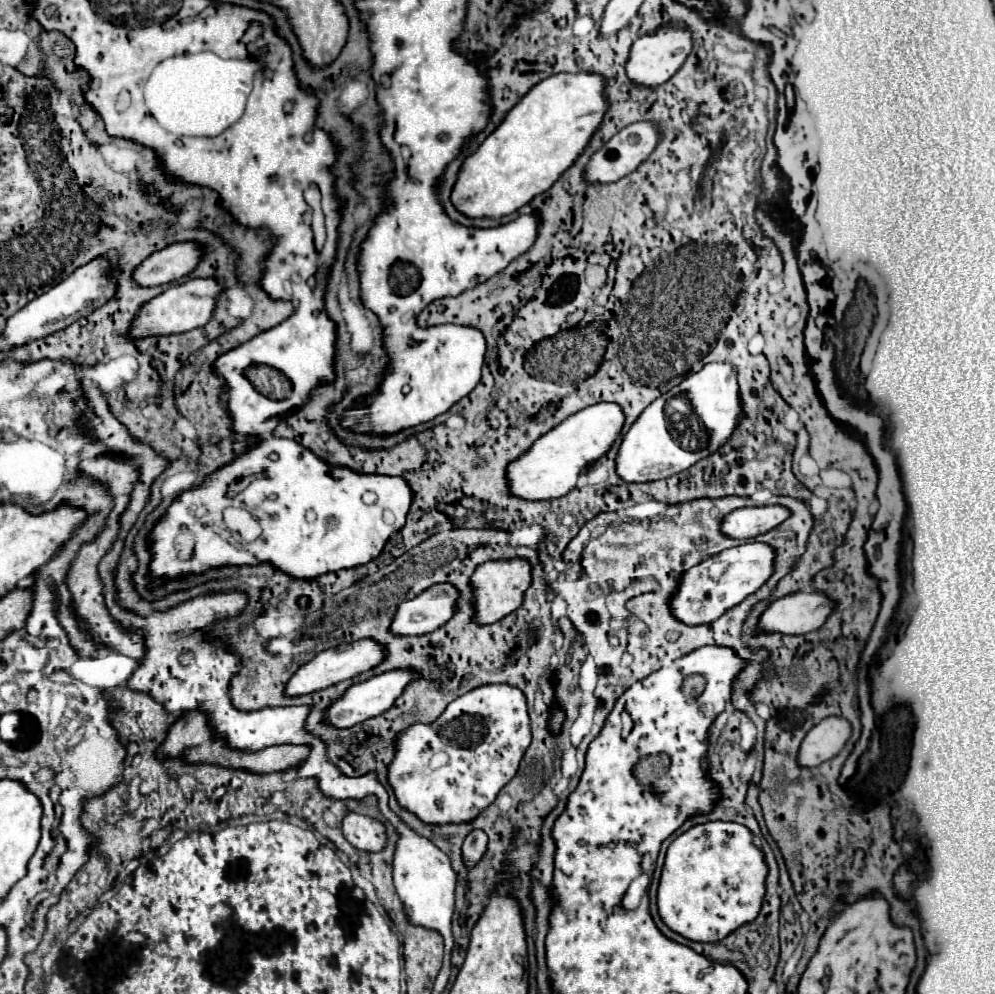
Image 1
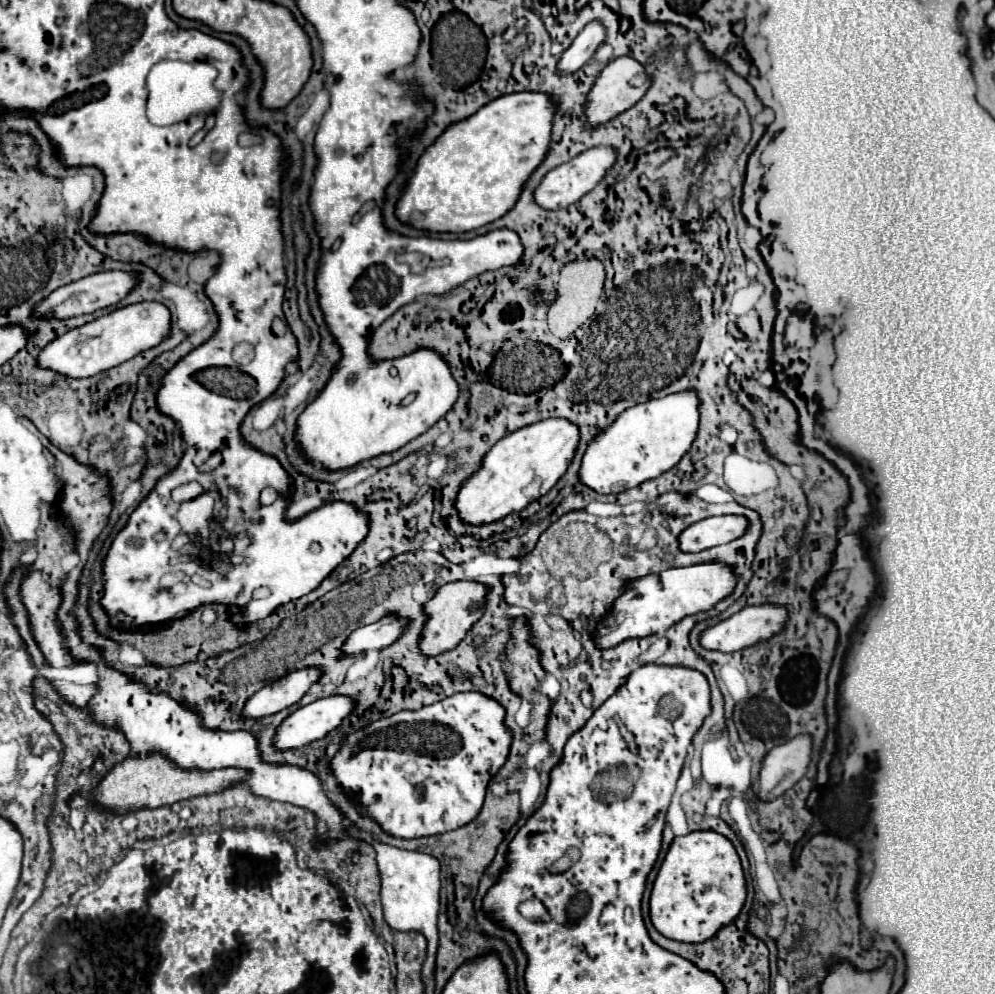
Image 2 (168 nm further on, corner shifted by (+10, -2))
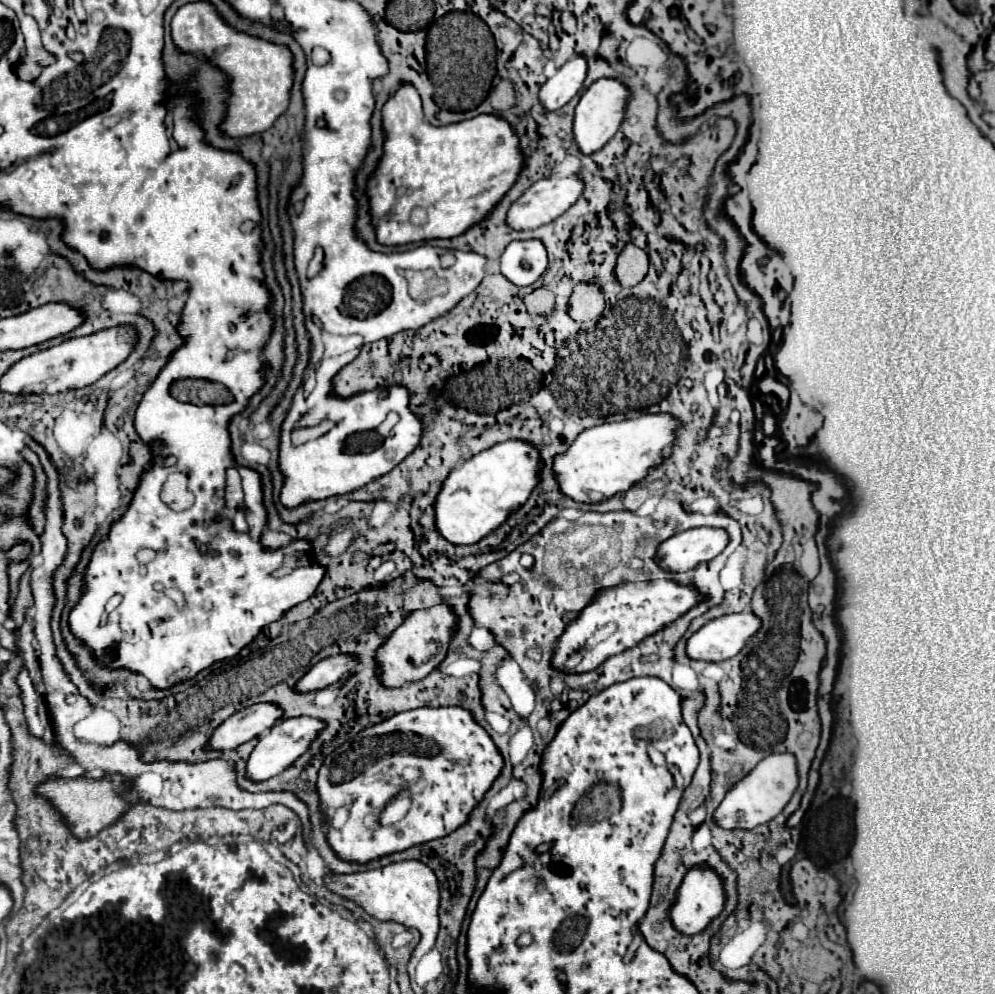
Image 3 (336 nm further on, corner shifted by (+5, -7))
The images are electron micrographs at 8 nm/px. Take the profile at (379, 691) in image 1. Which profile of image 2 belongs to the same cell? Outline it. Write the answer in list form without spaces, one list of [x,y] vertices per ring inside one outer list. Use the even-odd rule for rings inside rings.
[[[333,694],[301,706],[277,728],[275,746],[281,750],[289,750],[319,740],[339,728],[345,716],[349,716],[355,706],[357,700],[343,694]]]

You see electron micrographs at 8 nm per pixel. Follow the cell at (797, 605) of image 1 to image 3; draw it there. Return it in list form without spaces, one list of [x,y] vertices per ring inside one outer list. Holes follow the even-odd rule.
[[[750,611],[712,619],[686,641],[686,655],[696,661],[730,659],[758,629],[760,619]]]

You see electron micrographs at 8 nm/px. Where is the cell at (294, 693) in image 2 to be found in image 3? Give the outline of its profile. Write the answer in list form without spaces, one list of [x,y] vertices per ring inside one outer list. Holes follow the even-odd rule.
[[[258,703],[246,709],[240,709],[238,713],[234,713],[214,729],[204,749],[232,751],[238,745],[250,741],[252,737],[264,735],[272,725],[280,721],[280,717],[282,717],[282,709],[272,703]]]

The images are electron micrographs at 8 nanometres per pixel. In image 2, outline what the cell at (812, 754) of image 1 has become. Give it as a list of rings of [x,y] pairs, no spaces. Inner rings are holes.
[[[795,736],[793,740],[775,746],[763,760],[757,794],[761,800],[773,800],[799,782],[813,754],[813,736]]]

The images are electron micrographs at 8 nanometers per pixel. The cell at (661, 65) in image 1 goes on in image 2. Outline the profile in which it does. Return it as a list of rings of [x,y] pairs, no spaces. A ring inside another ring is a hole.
[[[631,56],[613,58],[603,68],[593,90],[589,92],[589,100],[585,104],[585,114],[587,114],[589,126],[599,126],[599,124],[615,118],[617,114],[621,114],[623,110],[629,110],[633,104],[637,104],[643,98],[643,94],[647,90],[649,90],[649,76],[647,76],[645,66],[641,62],[633,60]]]

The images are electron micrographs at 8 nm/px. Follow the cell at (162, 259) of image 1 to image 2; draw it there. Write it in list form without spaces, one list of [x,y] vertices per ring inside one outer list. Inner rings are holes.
[[[123,270],[97,272],[93,276],[87,276],[87,278],[81,278],[77,282],[71,282],[67,286],[61,286],[49,298],[45,298],[41,304],[37,304],[35,310],[37,310],[37,314],[53,316],[53,318],[71,318],[71,316],[79,316],[79,314],[89,314],[89,312],[107,308],[111,304],[117,304],[137,284],[139,284],[139,272],[123,272]]]

